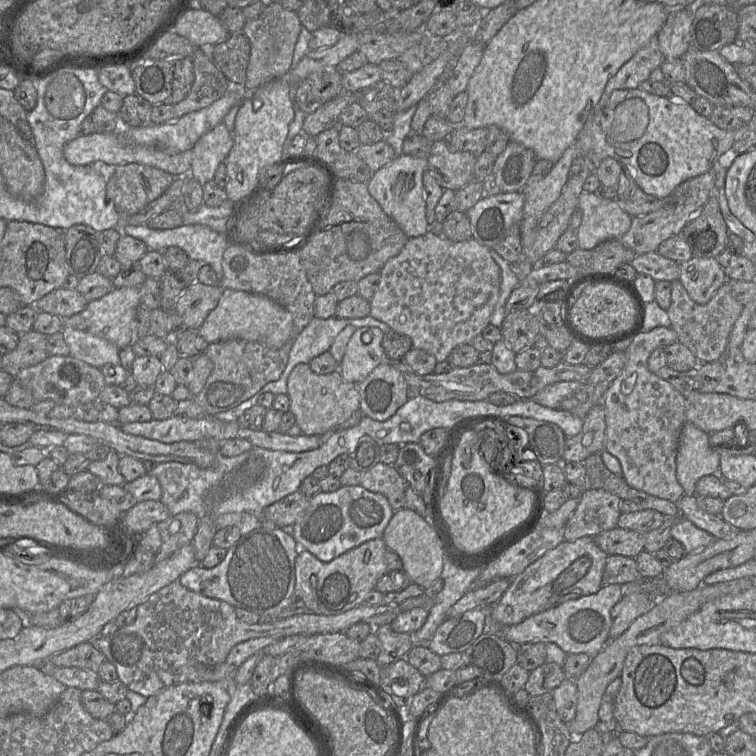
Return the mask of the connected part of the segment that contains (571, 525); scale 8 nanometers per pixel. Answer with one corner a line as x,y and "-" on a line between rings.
602,489
582,491
579,503
563,527
564,541
595,537
615,528
621,515
621,499

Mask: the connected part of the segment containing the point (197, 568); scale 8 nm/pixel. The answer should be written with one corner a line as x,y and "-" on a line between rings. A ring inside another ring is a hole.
276,526
261,527
241,536
227,549
225,558
213,568
195,564
178,581
187,589
222,600
262,617
276,617
287,609
295,595
295,561
300,545
288,529

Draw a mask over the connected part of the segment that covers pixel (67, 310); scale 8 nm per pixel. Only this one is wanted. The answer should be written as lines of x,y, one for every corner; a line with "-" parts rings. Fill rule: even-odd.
64,287
55,289
38,300
35,304
37,311
57,315
62,319
81,313
88,301
78,292

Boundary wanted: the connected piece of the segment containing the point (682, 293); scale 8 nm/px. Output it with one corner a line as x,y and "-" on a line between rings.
678,279
671,282
671,303
667,309
671,321
671,328
676,332
678,342
687,347
701,363
719,360
724,355
727,349
730,332
742,310
743,304
735,299
728,282
725,282
706,304
697,304
694,302

